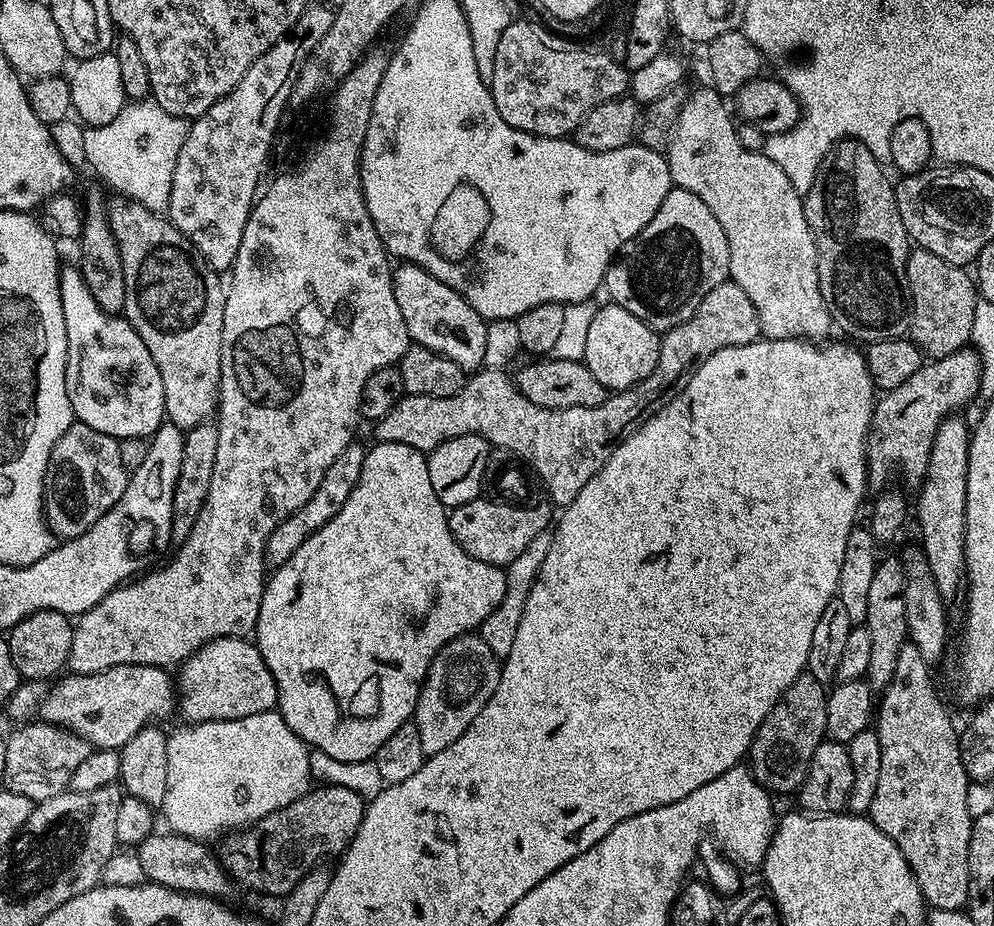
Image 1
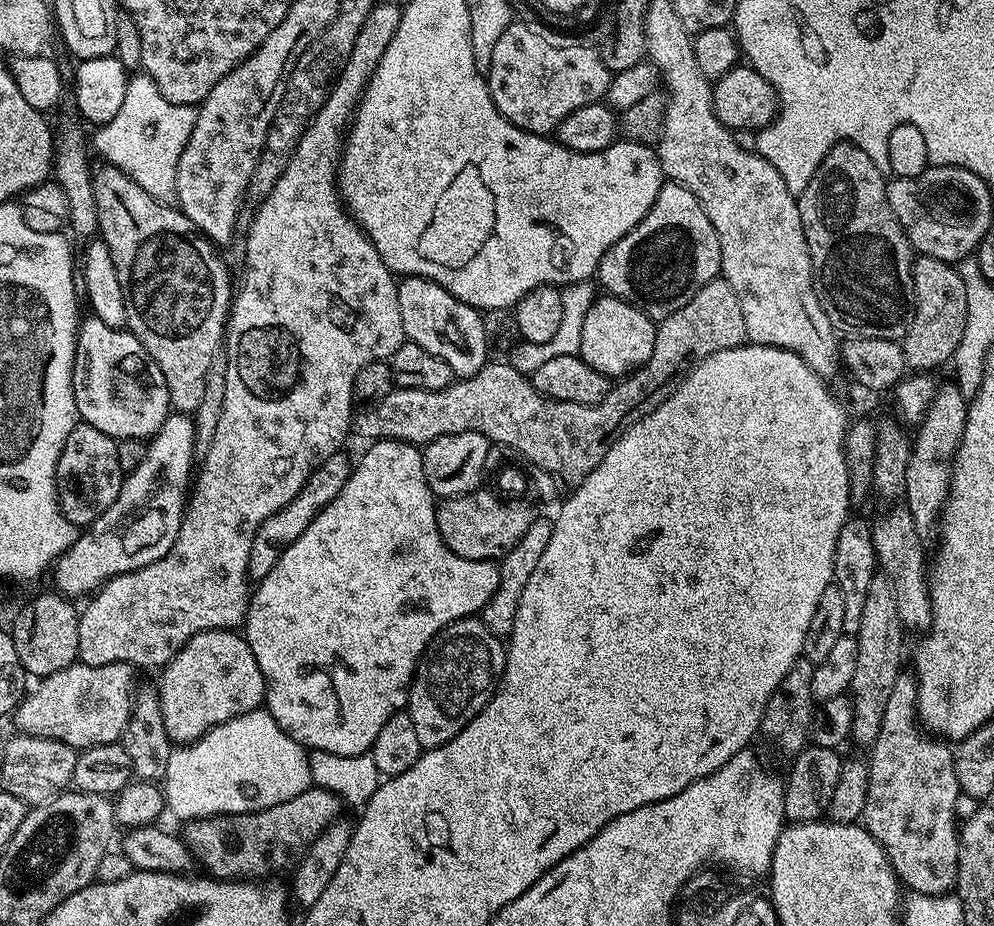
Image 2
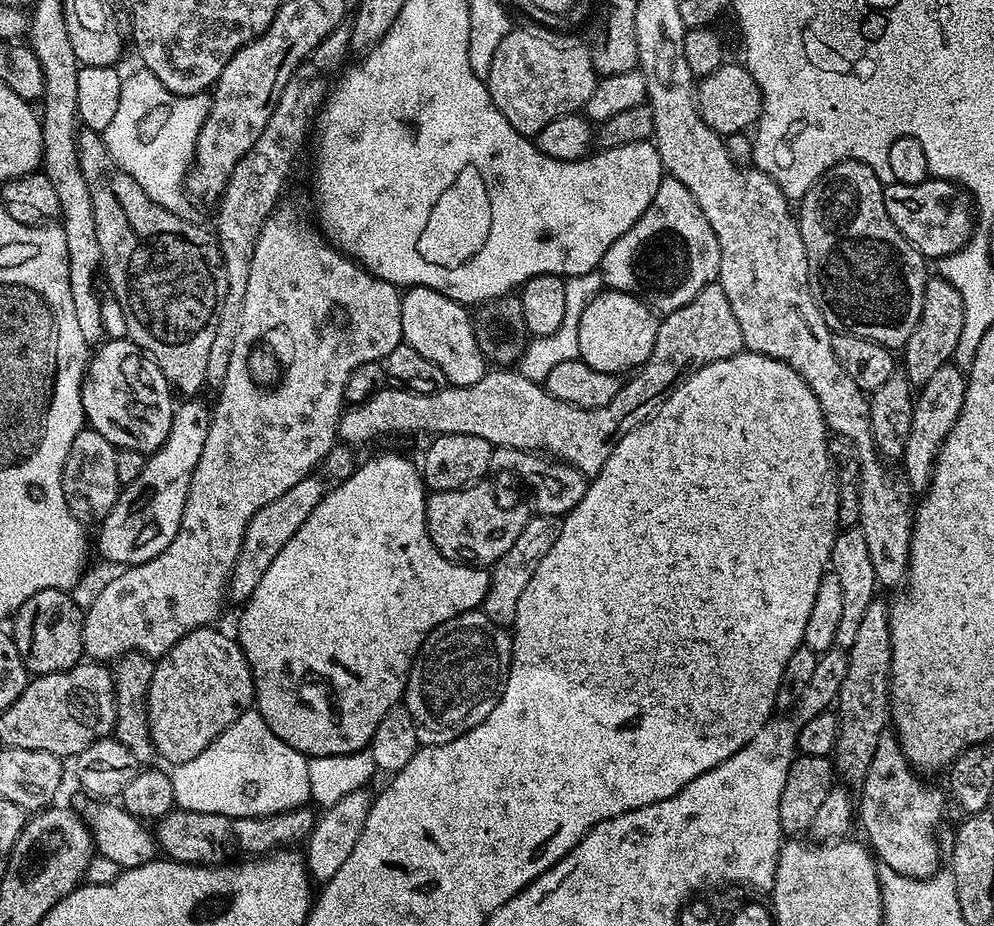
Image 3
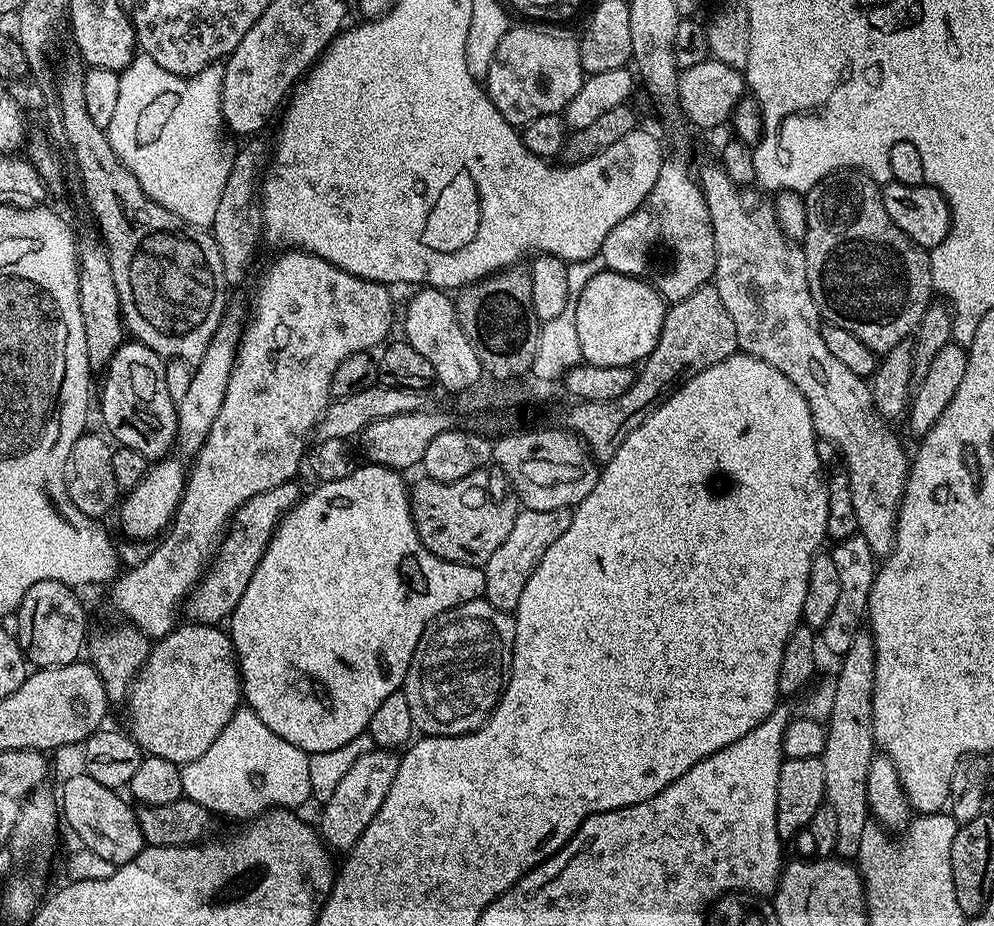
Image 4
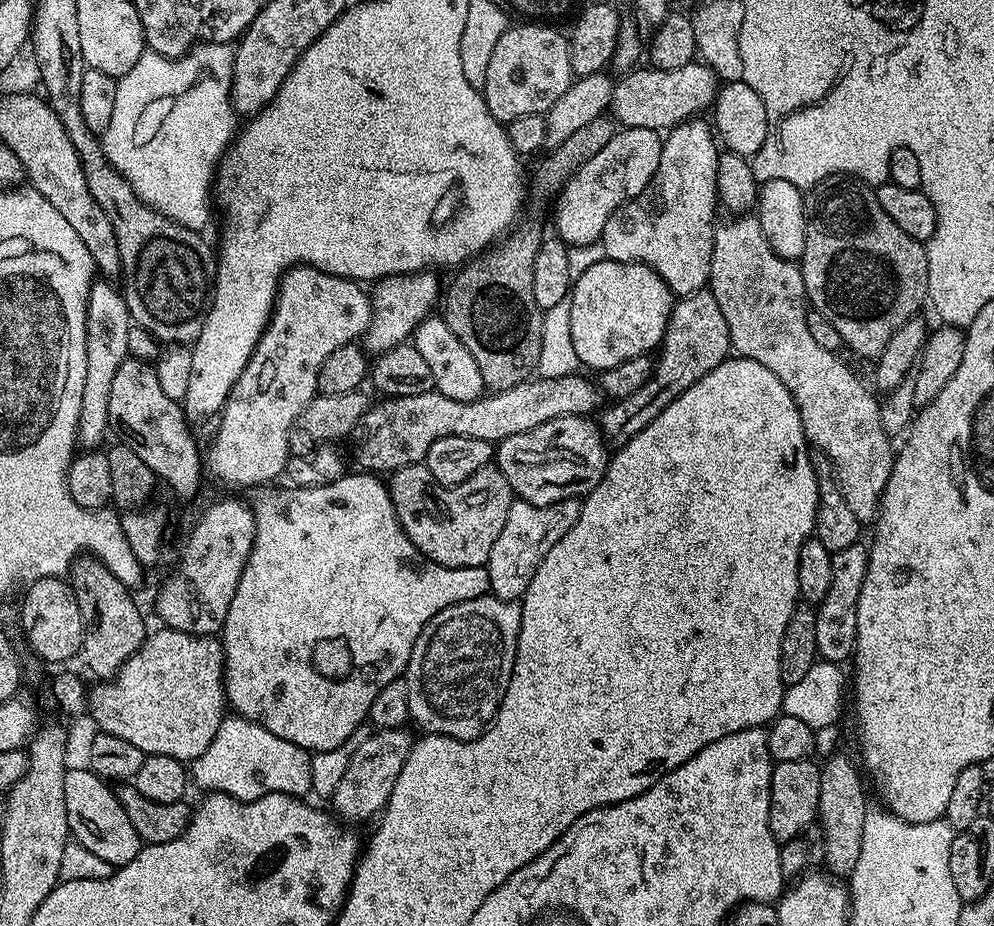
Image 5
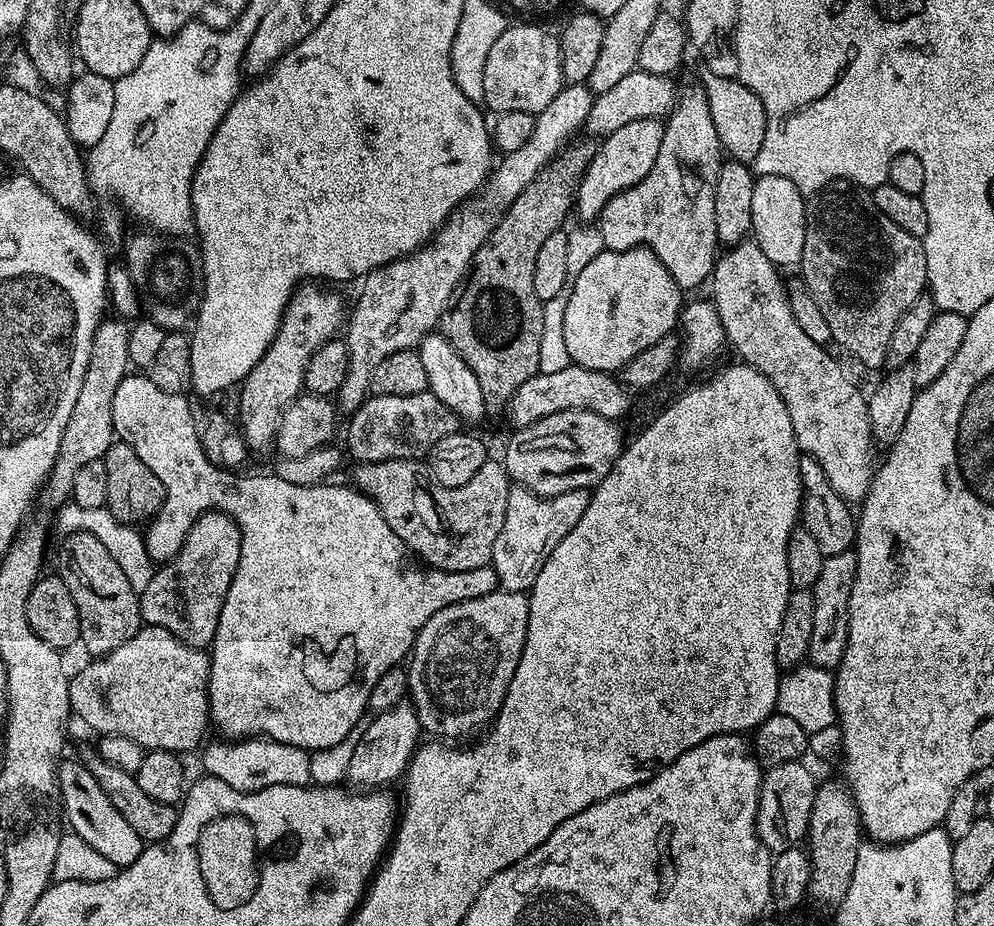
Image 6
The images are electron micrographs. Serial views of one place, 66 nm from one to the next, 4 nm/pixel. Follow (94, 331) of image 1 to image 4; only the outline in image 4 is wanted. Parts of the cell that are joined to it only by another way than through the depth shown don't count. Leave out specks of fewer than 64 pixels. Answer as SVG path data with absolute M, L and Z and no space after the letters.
M125 342L110 358L108 367L103 369L104 385L100 388L100 416L108 427L107 435L119 447L129 448L142 454L145 460L155 462L169 455L176 448L176 405L174 396L168 393L168 380L164 377L165 361L145 344Z

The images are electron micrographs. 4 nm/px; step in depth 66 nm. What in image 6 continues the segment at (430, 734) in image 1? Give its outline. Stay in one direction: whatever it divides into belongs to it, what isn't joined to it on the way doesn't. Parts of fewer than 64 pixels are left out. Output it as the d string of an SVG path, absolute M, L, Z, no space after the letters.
M497 590L482 598L470 598L470 602L446 606L422 626L412 645L406 671L410 703L416 709L418 722L425 733L433 732L436 738L452 738L448 736L468 736L491 725L504 701L510 678L514 678L514 670L518 670L529 618L530 606L525 593Z

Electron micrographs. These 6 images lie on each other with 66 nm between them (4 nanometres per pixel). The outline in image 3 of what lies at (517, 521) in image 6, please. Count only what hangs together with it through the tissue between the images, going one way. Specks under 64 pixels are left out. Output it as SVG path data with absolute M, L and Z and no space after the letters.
M529 515L522 534L518 534L518 542L514 542L514 546L510 546L510 550L506 550L506 554L502 554L502 558L498 558L496 563L491 565L482 611L495 624L511 626L514 622L518 614L518 598L522 598L522 590L526 590L526 582L530 582L530 574L534 574L538 562L556 541L561 523L559 516Z

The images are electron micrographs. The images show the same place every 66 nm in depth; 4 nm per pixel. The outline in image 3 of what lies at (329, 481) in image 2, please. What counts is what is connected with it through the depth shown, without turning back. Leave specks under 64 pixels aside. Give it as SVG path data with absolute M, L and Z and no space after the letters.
M316 474L307 476L305 480L298 482L298 486L290 486L290 490L282 494L282 498L274 498L274 502L262 506L262 510L258 510L254 518L250 518L240 553L234 562L230 581L231 599L233 596L237 602L243 602L250 598L250 594L254 594L254 586L262 582L262 574L266 574L270 562L278 558L278 550L286 546L286 542L294 536L298 526L302 526L302 522L310 516L310 510L318 506L326 491L326 484L323 484L318 476Z

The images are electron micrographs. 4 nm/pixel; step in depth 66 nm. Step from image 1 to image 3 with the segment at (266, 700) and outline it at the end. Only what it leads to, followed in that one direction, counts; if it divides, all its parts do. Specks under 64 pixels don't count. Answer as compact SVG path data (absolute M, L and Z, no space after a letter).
M205 626L196 628L193 632L187 632L166 655L155 661L154 678L148 687L148 725L150 726L150 734L156 746L157 755L159 757L165 756L170 762L169 765L175 766L182 762L188 762L190 758L196 758L198 754L202 754L202 750L206 750L206 746L210 746L210 742L214 742L214 738L218 738L218 734L222 734L222 730L229 728L242 713L253 707L256 699L256 681L252 678L252 671L248 665L248 659L244 657L244 651L233 637L231 640L226 633L219 632L218 629L219 627L216 626Z

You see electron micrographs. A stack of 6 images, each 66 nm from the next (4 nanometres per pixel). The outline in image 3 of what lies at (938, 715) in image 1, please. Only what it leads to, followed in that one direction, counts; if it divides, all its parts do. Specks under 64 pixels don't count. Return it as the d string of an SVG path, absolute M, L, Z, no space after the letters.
M885 730L878 738L878 750L874 750L864 783L858 788L858 824L864 827L867 847L881 865L919 880L941 871L938 829L946 807L945 793L923 779L927 780L906 758L900 741Z

